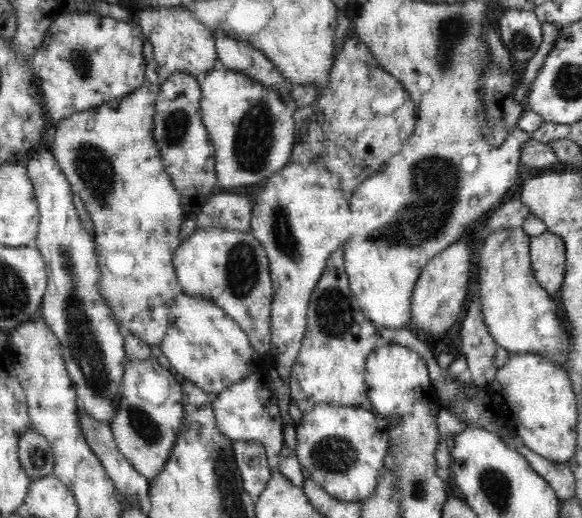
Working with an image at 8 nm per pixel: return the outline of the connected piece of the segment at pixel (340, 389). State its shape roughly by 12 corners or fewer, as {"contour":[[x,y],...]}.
{"contour":[[330,256],[289,379],[303,413],[371,401],[366,362],[388,343]]}

